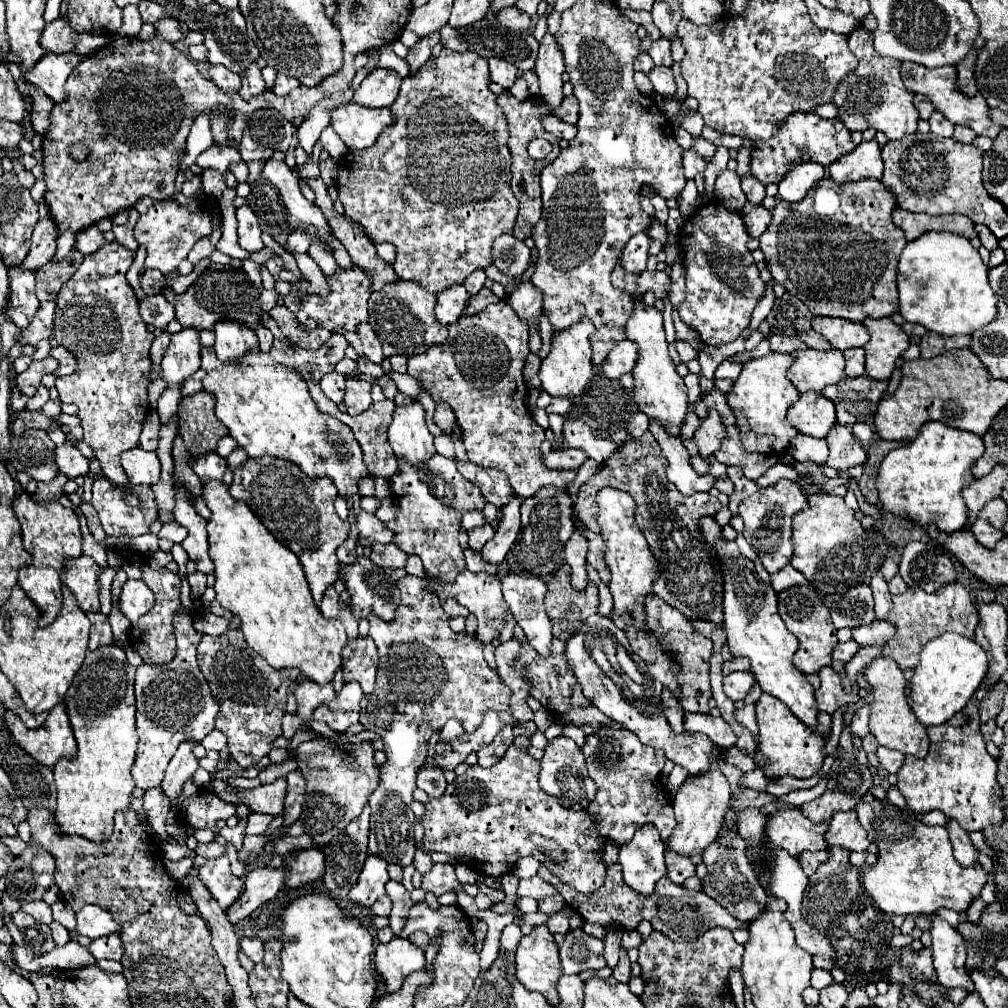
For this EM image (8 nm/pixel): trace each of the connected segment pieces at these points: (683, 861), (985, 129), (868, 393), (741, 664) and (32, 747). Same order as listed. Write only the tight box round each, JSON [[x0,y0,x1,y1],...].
[[665,852,695,884],[901,62,1003,138],[823,376,887,424],[723,658,749,676],[5,702,77,766]]

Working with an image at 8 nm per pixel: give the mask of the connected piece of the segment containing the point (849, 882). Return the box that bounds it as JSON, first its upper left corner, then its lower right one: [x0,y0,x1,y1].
[801,846,861,928]

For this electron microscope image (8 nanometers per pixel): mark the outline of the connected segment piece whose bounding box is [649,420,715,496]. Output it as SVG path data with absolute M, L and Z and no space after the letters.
M651 420L649 422L649 432L659 442L661 454L669 462L669 466L667 466L667 478L677 486L677 490L683 496L689 496L689 494L713 488L715 478L711 478L711 476L699 476L693 470L693 466L689 464L689 452L687 452L687 448L681 444L681 440L677 436L669 434L661 426L659 420Z

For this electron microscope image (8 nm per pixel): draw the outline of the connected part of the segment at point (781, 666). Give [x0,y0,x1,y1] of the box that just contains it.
[699,518,819,728]

